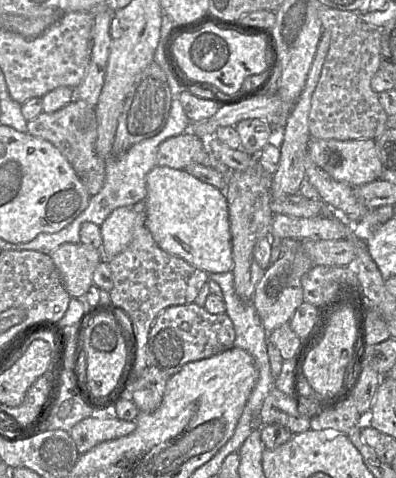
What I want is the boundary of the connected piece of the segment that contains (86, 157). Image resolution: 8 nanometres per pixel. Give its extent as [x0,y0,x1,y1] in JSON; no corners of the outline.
[27,99,105,196]

